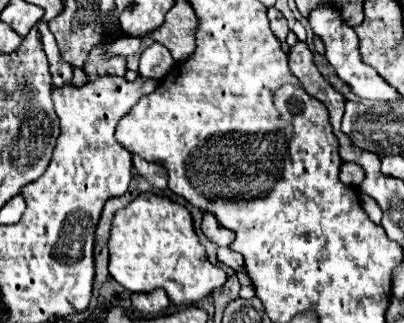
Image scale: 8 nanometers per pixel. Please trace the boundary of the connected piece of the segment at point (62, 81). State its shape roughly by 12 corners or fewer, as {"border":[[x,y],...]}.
{"border":[[38,22],[54,86],[70,86],[74,66],[60,56],[48,22]]}

